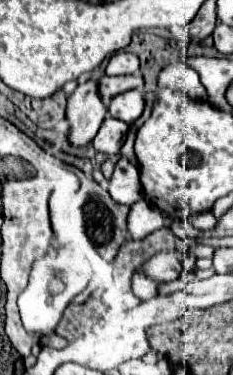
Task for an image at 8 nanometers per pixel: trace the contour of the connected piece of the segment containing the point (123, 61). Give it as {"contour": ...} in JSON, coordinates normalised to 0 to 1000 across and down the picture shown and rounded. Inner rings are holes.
{"contour":[[[502,139],[468,155],[451,181],[459,203],[528,203],[528,197],[588,197],[597,192],[597,155],[554,139]]]}

